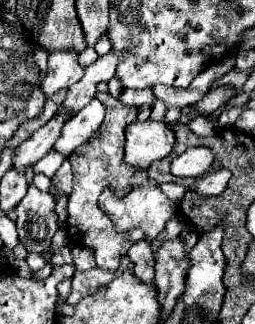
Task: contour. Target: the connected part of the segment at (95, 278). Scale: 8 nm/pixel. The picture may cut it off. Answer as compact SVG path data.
M91 269L91 271L75 271L71 277L71 293L67 297L67 303L77 305L83 297L93 295L99 287L105 287L105 283L111 283L115 279L115 271L107 269Z

